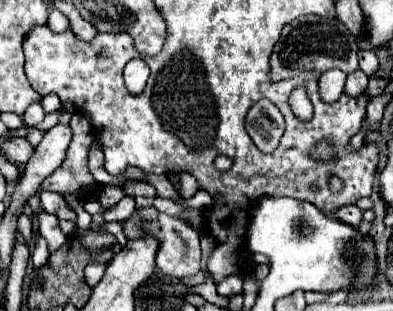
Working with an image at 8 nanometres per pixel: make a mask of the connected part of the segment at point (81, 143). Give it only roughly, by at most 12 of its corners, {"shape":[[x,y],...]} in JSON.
{"shape":[[78,111],[64,163],[42,189],[86,201],[98,185],[88,169],[94,131]]}

